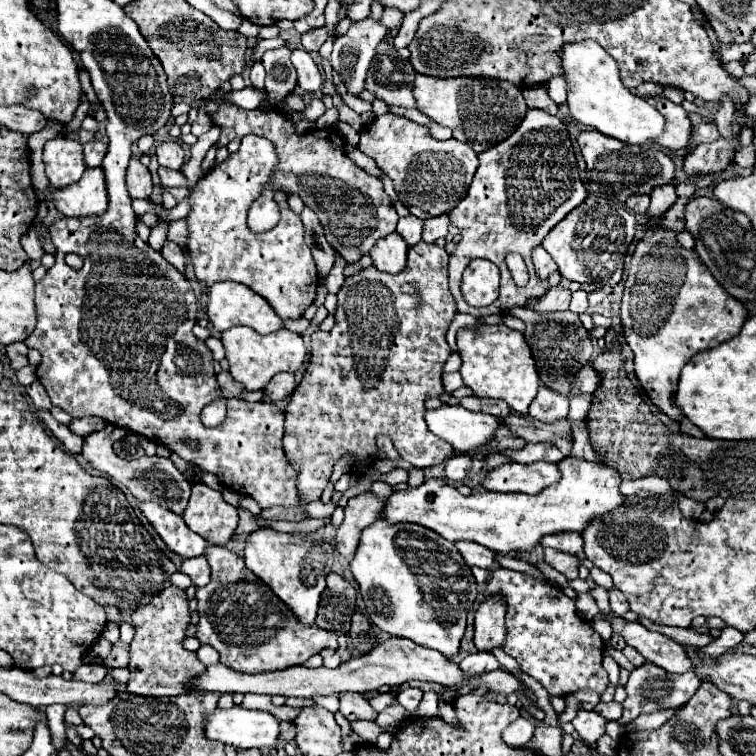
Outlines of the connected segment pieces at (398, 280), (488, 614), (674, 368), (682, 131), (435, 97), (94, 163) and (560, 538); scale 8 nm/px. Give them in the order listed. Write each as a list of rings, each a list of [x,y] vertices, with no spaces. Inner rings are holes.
[[[420,241],[408,249],[408,263],[400,273],[390,275],[374,267],[358,269],[344,279],[336,297],[336,323],[332,331],[312,333],[312,359],[284,411],[284,453],[296,471],[298,499],[302,503],[320,499],[336,461],[344,455],[354,455],[354,467],[372,465],[378,459],[378,435],[388,435],[400,457],[420,469],[440,465],[454,453],[454,447],[432,435],[424,421],[424,401],[444,393],[442,367],[450,355],[446,331],[456,315],[456,301],[448,289],[446,249]],[[404,283],[410,283],[414,293],[402,293]]]
[[[490,595],[480,603],[474,615],[474,645],[480,651],[490,651],[492,647],[502,647],[504,643],[506,603],[502,599],[504,595]]]
[[[658,185],[650,193],[652,203],[650,203],[648,213],[654,217],[654,221],[650,221],[644,239],[638,241],[636,251],[632,253],[630,273],[628,273],[628,279],[624,285],[620,317],[622,317],[622,327],[626,333],[626,343],[630,345],[632,353],[634,353],[634,373],[636,373],[644,393],[670,419],[682,421],[684,413],[676,405],[676,385],[678,385],[678,377],[680,377],[682,367],[696,353],[700,353],[704,349],[718,347],[720,343],[738,335],[740,327],[744,325],[744,321],[748,317],[748,309],[742,301],[730,297],[720,287],[720,283],[710,275],[706,265],[698,259],[694,249],[684,249],[678,245],[674,231],[652,231],[650,229],[656,223],[656,219],[676,201],[676,197],[678,195],[674,191],[674,185]]]
[[[660,95],[648,97],[646,101],[650,101],[666,117],[666,131],[662,133],[662,139],[656,139],[656,143],[668,151],[684,149],[692,135],[692,121],[690,121],[688,113],[680,105],[672,103],[670,99],[660,97]]]
[[[416,75],[414,97],[418,103],[418,111],[432,117],[438,125],[450,127],[454,131],[454,137],[462,143],[470,143],[476,153],[482,153],[512,135],[528,111],[522,91],[516,85],[488,77],[438,79]]]
[[[88,141],[84,147],[84,161],[88,167],[98,167],[106,155],[106,145],[102,141]]]
[[[562,533],[562,535],[546,535],[540,543],[542,547],[552,547],[552,549],[558,549],[558,551],[564,551],[564,553],[580,553],[584,551],[584,541],[580,535],[574,535],[574,533]]]

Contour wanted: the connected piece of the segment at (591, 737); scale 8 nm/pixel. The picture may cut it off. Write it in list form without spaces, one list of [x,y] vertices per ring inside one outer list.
[[[580,709],[576,719],[572,721],[580,739],[584,739],[586,743],[596,743],[606,733],[606,723],[608,721],[596,711],[584,711],[584,709]]]

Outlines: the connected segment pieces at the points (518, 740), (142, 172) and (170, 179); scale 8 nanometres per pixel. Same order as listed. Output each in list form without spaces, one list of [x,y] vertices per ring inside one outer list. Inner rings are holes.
[[[520,717],[502,732],[502,738],[509,745],[521,747],[531,741],[534,729],[535,728],[530,721]]]
[[[138,157],[130,159],[128,173],[126,173],[126,185],[128,185],[130,197],[148,199],[150,193],[152,193],[152,175],[150,175],[148,167],[144,167],[140,163]]]
[[[158,167],[158,175],[164,187],[188,187],[188,179],[182,171],[172,171],[166,167]]]

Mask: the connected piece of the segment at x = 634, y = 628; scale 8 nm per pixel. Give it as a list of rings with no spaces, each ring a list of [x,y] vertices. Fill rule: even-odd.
[[[604,613],[604,619],[612,625],[616,633],[620,633],[628,645],[636,647],[646,661],[656,663],[658,667],[674,673],[686,673],[694,671],[694,665],[690,659],[686,659],[684,645],[676,643],[674,639],[658,633],[658,631],[648,631],[640,623],[626,621],[614,613]]]

